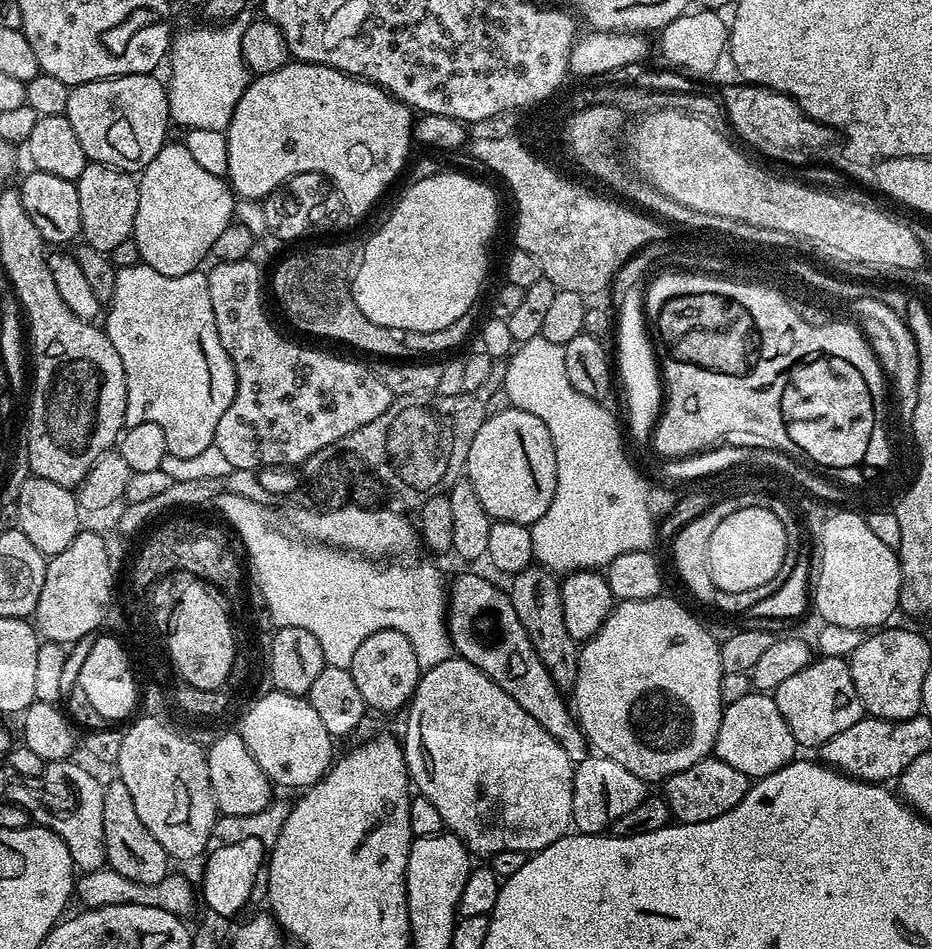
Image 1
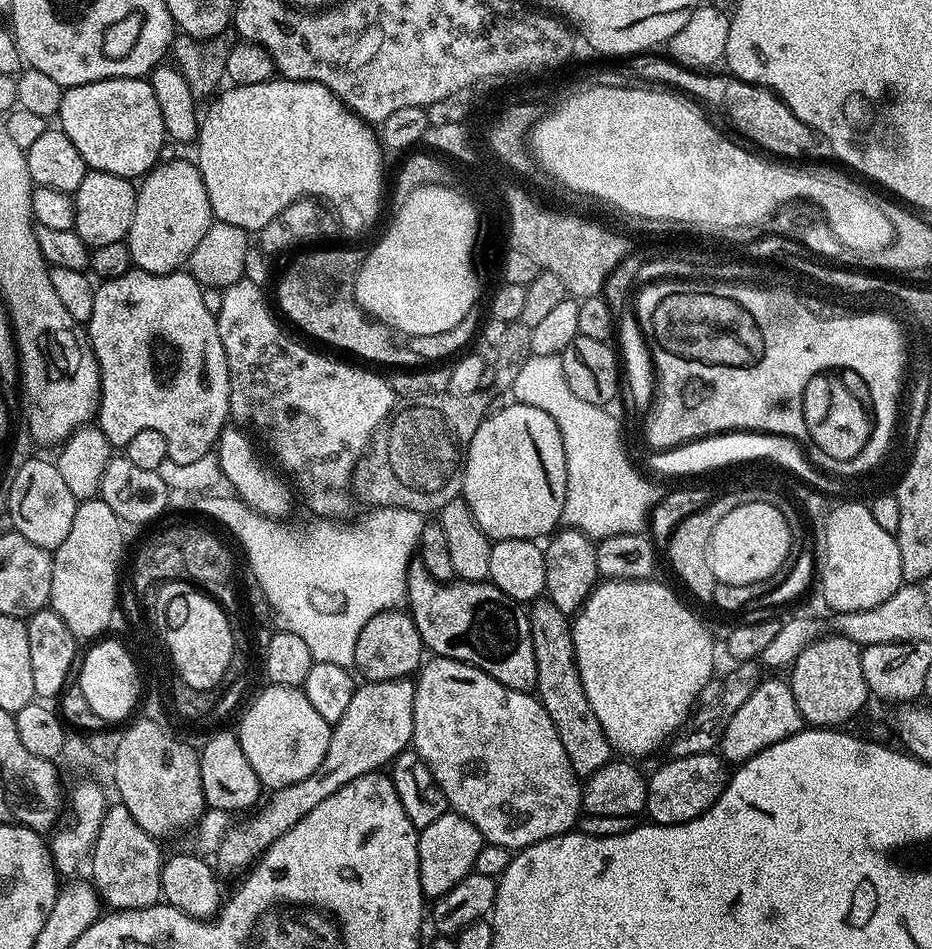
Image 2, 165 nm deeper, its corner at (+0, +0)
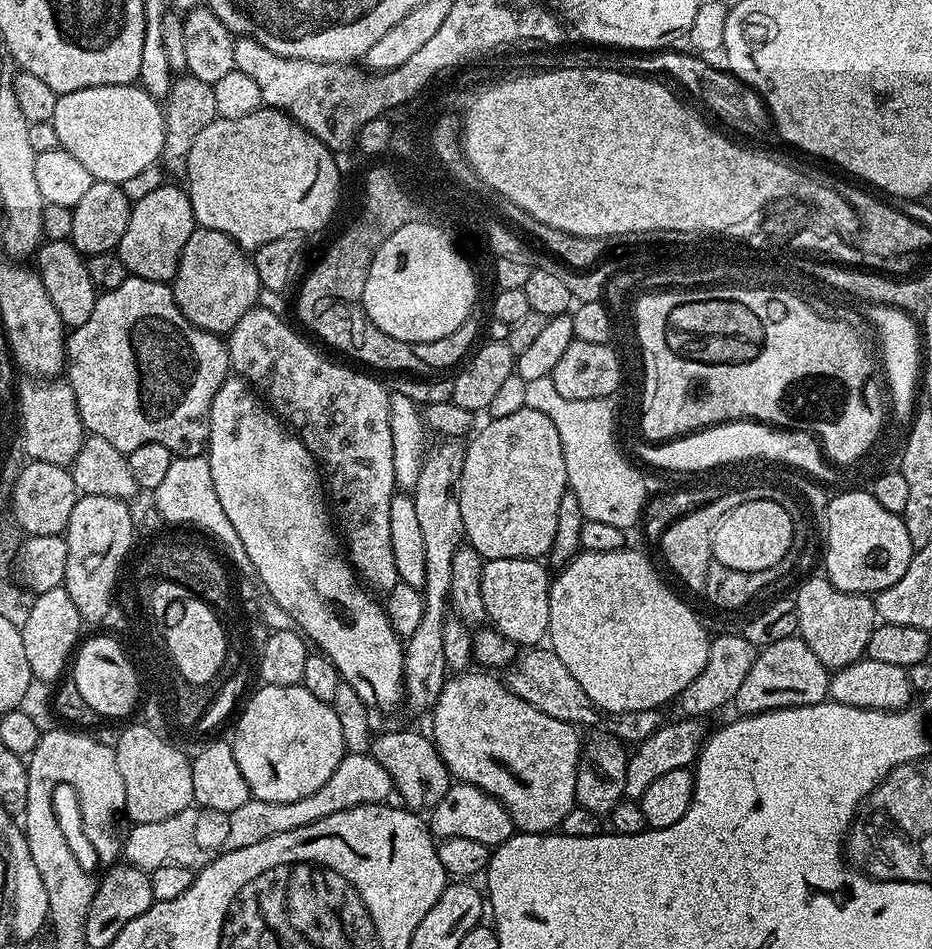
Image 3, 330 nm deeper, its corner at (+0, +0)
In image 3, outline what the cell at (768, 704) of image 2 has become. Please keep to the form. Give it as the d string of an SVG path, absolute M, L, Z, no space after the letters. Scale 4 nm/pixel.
M799 635L782 638L782 642L767 644L757 651L750 674L746 674L746 678L742 678L742 686L738 686L734 707L740 716L753 716L779 708L822 704L829 699L829 679L829 669L818 662L814 650L810 650L810 646L806 646Z

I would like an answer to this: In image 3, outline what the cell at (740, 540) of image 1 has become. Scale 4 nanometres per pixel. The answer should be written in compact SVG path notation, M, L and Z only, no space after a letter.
M744 502L730 510L712 535L712 559L730 570L756 571L765 570L781 561L786 550L790 549L792 526L790 515L776 502Z

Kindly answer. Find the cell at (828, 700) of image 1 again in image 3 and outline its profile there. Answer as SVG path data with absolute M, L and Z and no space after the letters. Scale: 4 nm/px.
M823 574L809 575L801 579L800 589L794 592L798 606L799 637L814 650L818 662L825 668L835 670L852 664L867 653L870 634L876 629L878 617L876 602L863 592L843 592Z

